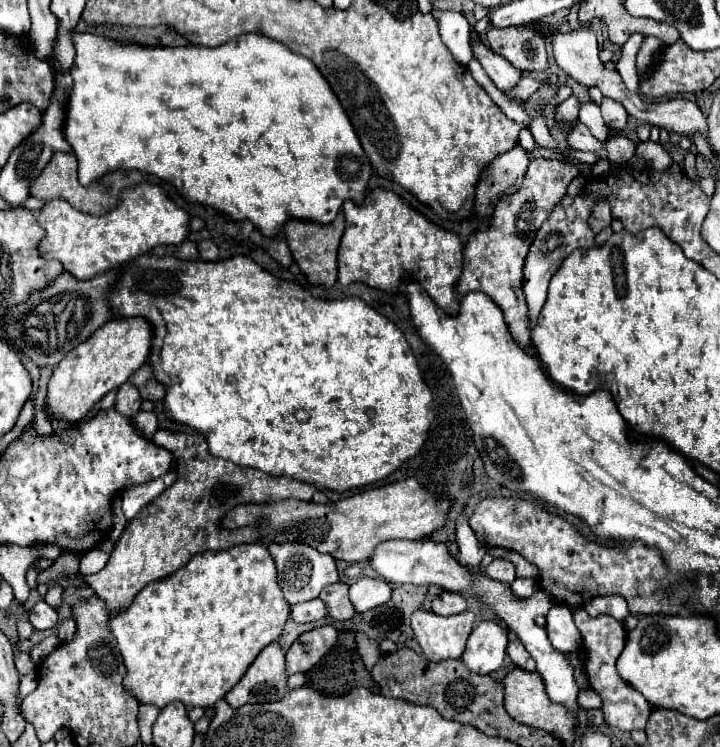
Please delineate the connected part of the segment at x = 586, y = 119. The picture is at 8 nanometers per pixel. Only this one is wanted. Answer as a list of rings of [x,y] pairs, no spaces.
[[[586,102],[586,104],[580,104],[580,114],[578,114],[578,120],[584,122],[592,136],[600,142],[604,142],[608,138],[608,126],[600,114],[600,108],[594,104],[594,102]]]

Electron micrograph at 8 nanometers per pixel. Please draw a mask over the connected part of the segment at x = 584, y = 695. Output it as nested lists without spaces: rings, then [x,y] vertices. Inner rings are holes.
[[[588,688],[588,690],[582,690],[578,694],[578,704],[582,708],[586,708],[586,710],[592,710],[592,708],[600,708],[602,706],[602,700],[600,700],[600,696],[594,690]]]

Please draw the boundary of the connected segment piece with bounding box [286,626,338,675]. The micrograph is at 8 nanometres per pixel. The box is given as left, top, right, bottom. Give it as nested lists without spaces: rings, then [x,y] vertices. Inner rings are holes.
[[[322,626],[302,634],[286,654],[288,675],[310,670],[334,646],[336,638],[338,632],[334,626]]]

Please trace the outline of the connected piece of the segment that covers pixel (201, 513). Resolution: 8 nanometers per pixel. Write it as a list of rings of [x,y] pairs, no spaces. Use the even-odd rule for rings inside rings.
[[[156,432],[152,442],[170,448],[174,454],[174,470],[178,474],[176,482],[126,524],[108,564],[98,574],[84,577],[94,592],[106,600],[106,606],[112,612],[128,608],[128,604],[146,584],[176,572],[200,552],[226,550],[242,542],[258,542],[256,530],[226,532],[220,528],[218,518],[222,518],[230,508],[238,504],[270,504],[291,498],[310,502],[316,490],[310,482],[286,476],[270,476],[256,468],[244,468],[224,458],[216,458],[208,452],[208,442],[202,434],[162,432],[158,436]]]

